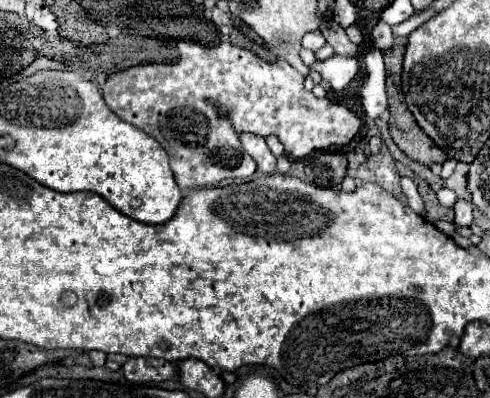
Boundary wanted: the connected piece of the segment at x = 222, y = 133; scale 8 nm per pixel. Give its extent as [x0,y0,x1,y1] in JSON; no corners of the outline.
[102,41,362,191]

